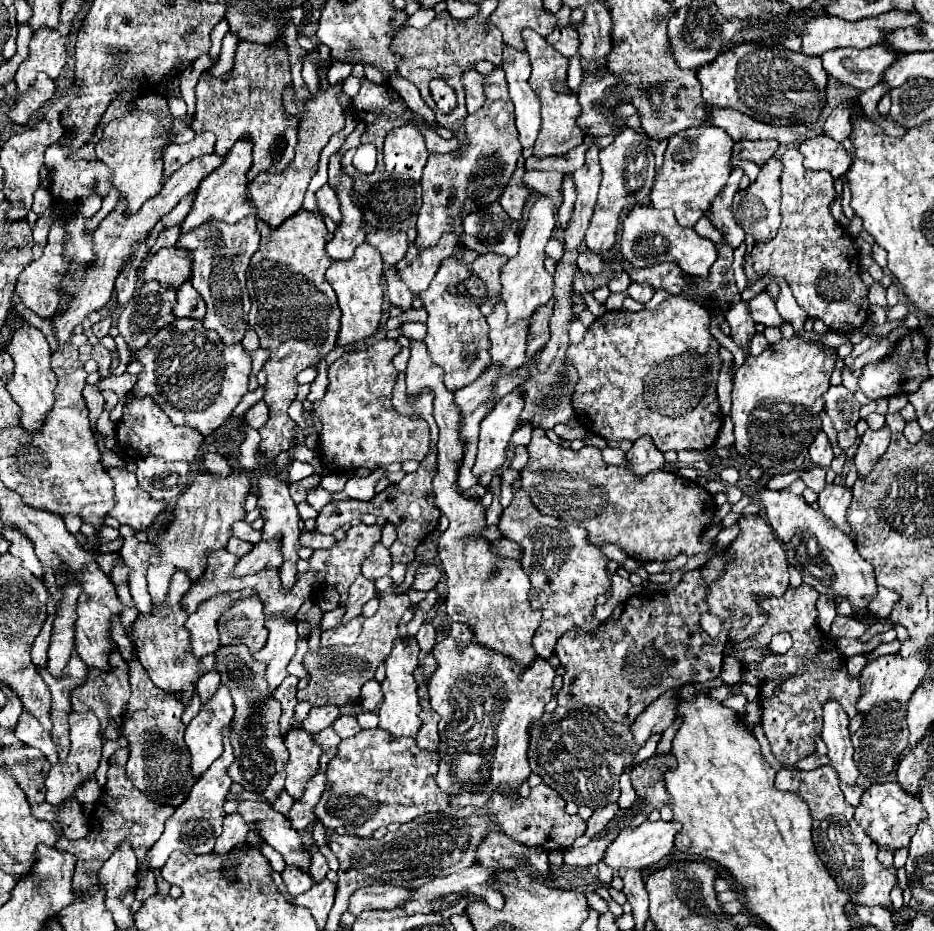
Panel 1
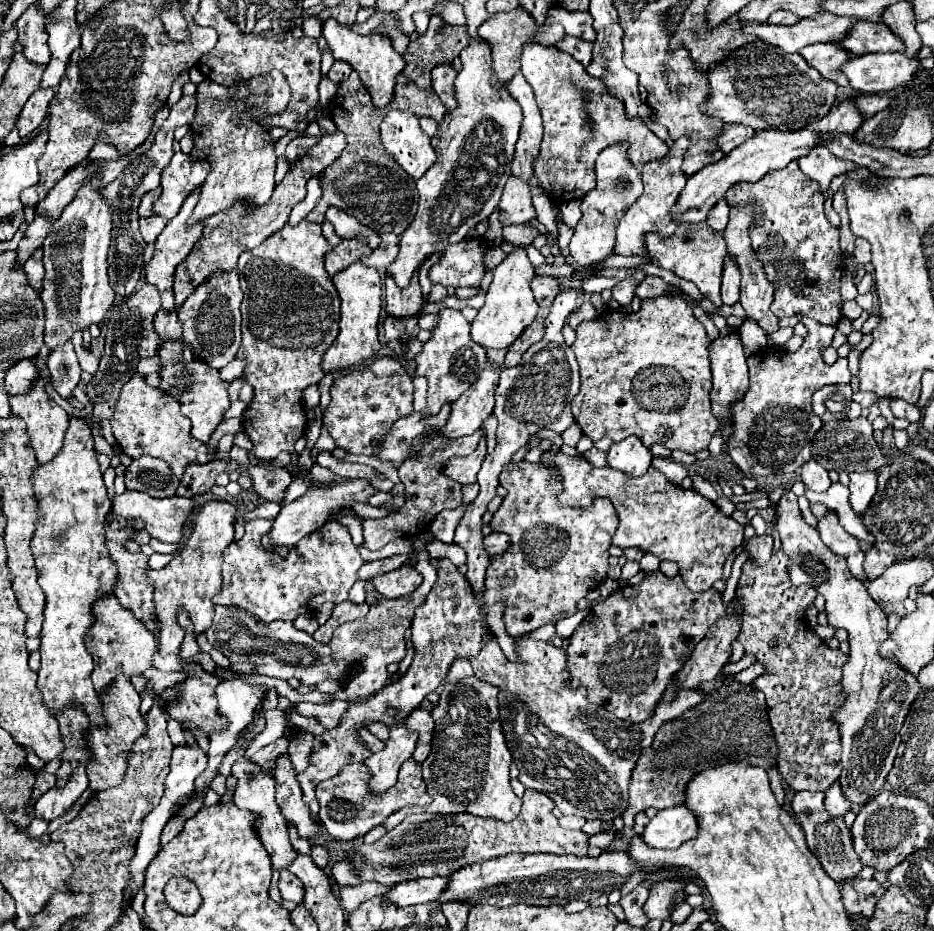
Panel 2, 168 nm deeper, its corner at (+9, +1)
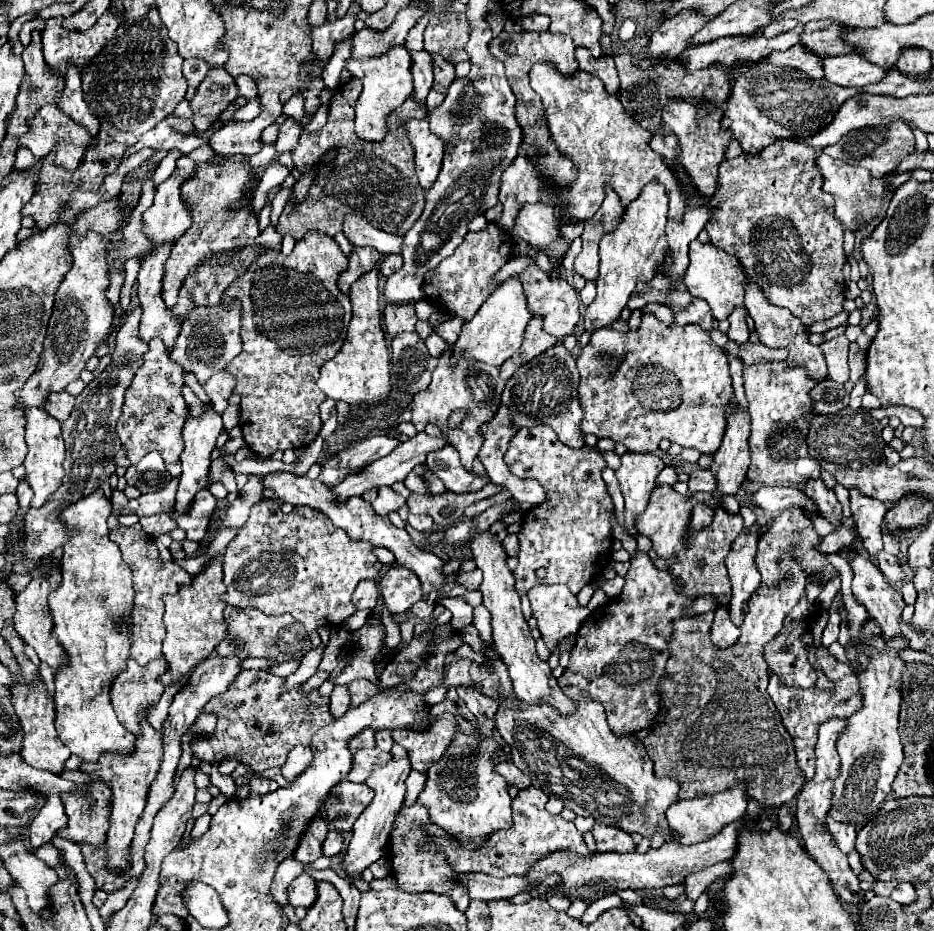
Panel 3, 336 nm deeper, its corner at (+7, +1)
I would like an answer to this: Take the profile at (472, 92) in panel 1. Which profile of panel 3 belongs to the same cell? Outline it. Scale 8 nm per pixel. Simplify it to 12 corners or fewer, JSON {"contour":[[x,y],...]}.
{"contour":[[433,56],[433,90],[445,94],[455,80],[455,66]]}

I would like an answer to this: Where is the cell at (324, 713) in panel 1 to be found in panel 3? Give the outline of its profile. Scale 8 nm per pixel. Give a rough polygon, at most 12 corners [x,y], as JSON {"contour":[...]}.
{"contour":[[365,728],[349,740],[349,750],[373,748],[375,730]]}

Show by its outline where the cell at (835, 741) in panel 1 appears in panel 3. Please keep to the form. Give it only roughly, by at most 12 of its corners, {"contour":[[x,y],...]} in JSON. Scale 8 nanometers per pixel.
{"contour":[[827,816],[827,830],[841,852],[855,848],[855,826],[833,822]]}

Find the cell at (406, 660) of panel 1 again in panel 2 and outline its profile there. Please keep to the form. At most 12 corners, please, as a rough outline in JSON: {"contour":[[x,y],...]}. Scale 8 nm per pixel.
{"contour":[[391,726],[385,750],[365,762],[369,790],[395,786],[401,764],[411,758],[417,736]]}

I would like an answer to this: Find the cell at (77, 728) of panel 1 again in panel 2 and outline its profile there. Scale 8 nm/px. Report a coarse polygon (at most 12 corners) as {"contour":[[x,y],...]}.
{"contour":[[79,764],[65,788],[51,788],[35,804],[35,816],[63,816],[87,790],[87,768]]}

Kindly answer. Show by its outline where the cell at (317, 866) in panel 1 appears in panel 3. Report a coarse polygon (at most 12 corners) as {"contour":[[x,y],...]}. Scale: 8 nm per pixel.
{"contour":[[331,830],[323,842],[323,854],[335,856],[343,850],[343,834]]}

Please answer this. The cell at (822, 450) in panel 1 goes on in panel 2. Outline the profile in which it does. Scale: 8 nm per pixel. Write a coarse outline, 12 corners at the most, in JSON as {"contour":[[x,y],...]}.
{"contour":[[809,460],[801,466],[801,482],[809,490],[831,486],[827,470]]}

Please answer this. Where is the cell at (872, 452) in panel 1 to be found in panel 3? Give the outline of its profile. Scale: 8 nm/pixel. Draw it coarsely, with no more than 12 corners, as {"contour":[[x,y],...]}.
{"contour":[[849,488],[853,522],[863,548],[883,548],[881,522],[885,504]]}

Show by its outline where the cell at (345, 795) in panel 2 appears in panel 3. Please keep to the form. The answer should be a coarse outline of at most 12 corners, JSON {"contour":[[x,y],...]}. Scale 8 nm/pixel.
{"contour":[[339,782],[325,800],[325,820],[351,832],[371,800],[365,782]]}

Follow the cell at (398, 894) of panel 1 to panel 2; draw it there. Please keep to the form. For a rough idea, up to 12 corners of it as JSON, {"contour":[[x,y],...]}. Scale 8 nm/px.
{"contour":[[449,876],[395,884],[385,898],[399,906],[435,902]]}

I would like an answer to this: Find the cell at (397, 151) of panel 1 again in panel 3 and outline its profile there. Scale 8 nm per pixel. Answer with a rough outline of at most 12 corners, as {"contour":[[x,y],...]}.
{"contour":[[427,118],[403,120],[415,150],[415,174],[429,188],[441,168],[443,142]]}

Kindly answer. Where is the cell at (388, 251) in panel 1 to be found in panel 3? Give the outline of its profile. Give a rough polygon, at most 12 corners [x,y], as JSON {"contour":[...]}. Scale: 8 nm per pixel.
{"contour":[[387,254],[379,264],[383,276],[401,268],[403,258],[399,254]]}

